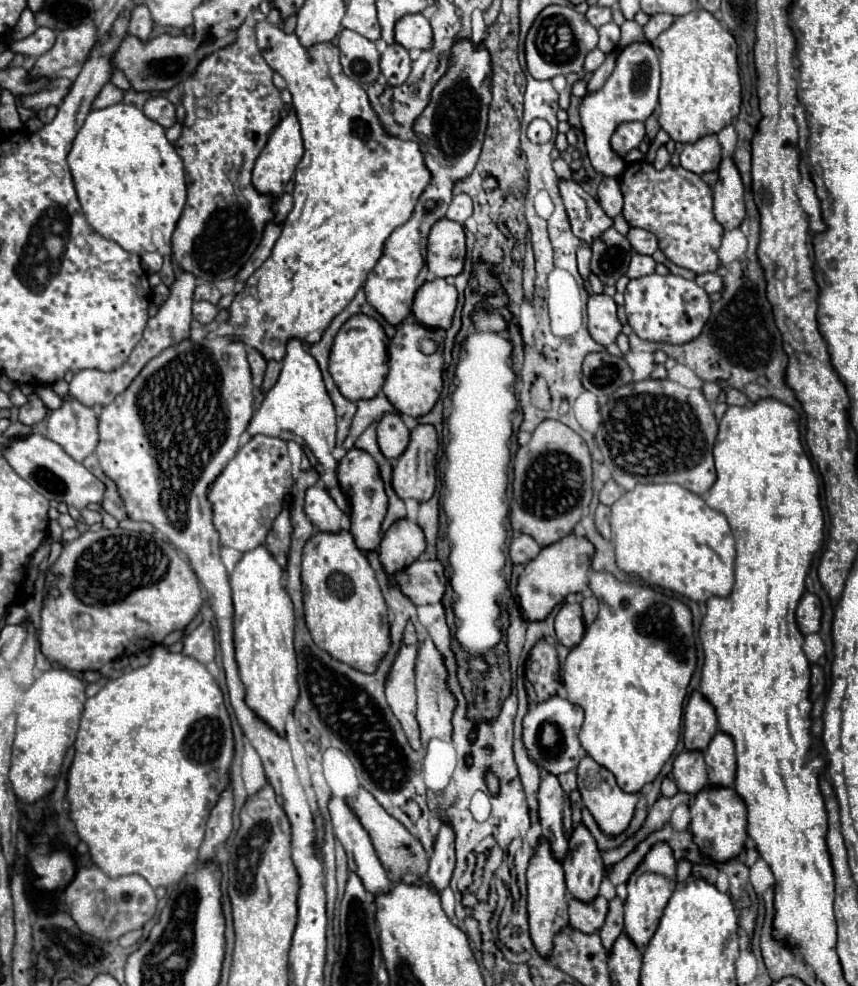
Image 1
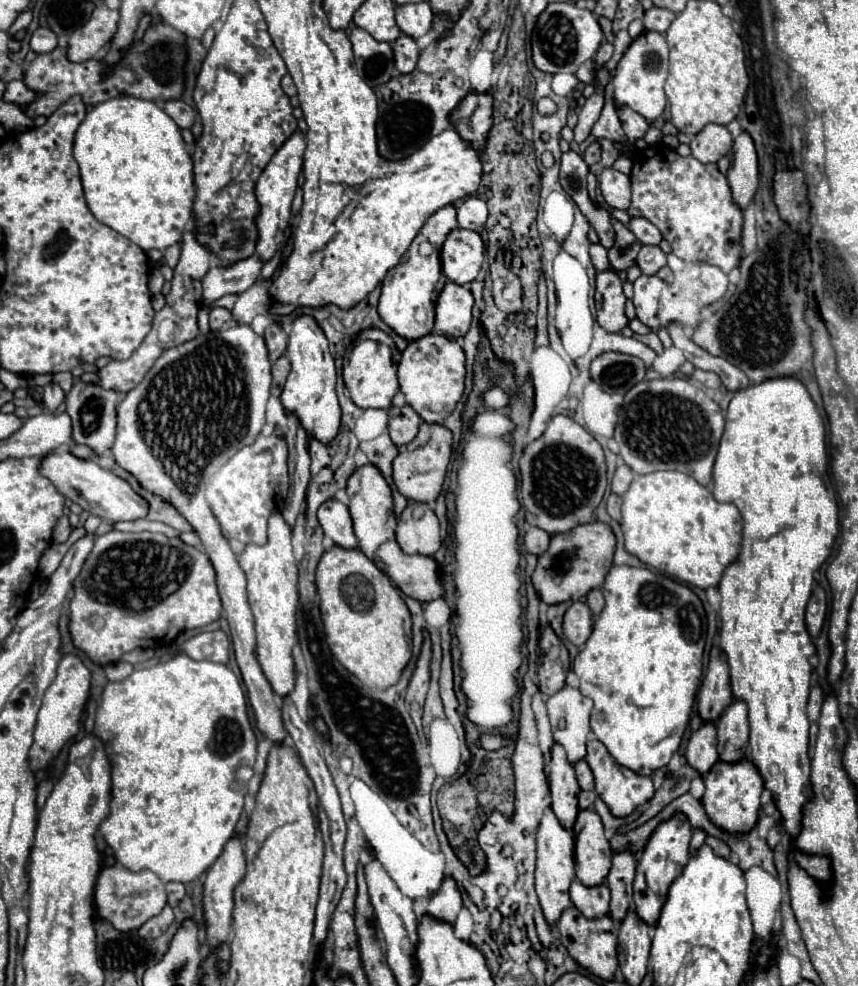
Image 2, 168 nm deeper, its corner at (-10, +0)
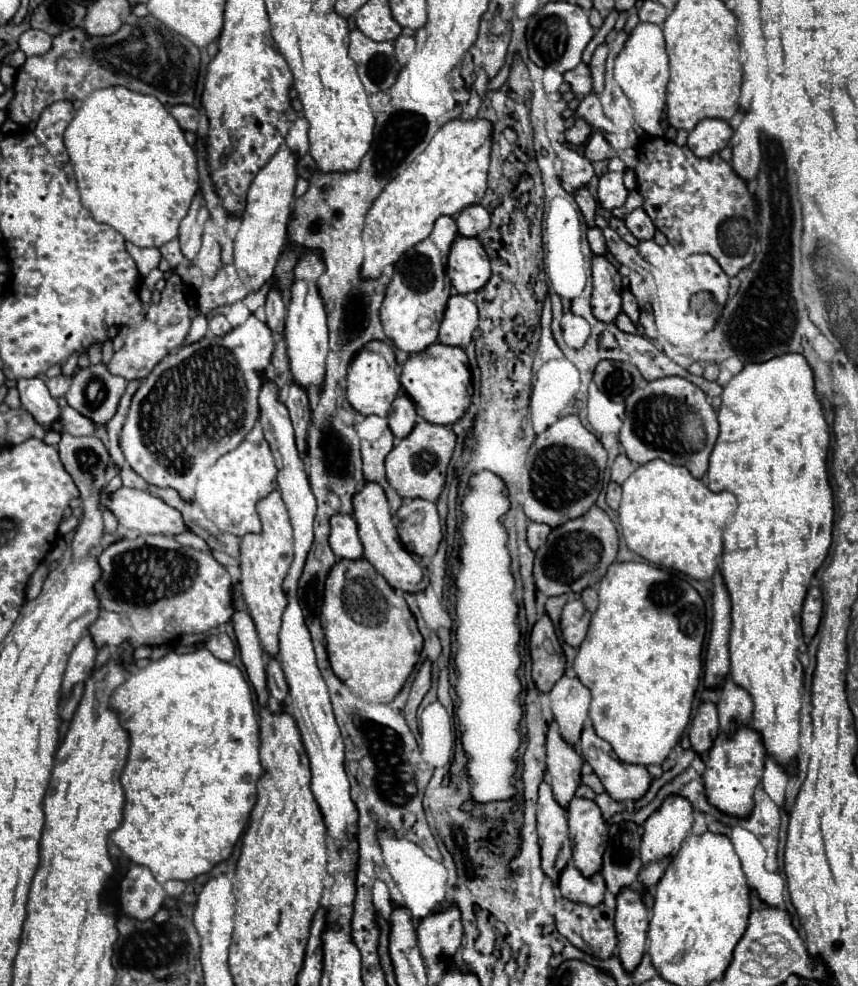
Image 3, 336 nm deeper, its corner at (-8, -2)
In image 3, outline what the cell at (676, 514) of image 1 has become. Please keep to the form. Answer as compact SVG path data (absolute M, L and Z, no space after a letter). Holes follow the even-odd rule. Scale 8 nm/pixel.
M648 461L646 465L638 465L636 471L622 483L618 521L628 549L636 555L654 565L664 565L664 569L676 569L698 581L708 581L718 567L718 557L722 555L722 531L734 509L736 497L732 493L710 491L700 479L692 477L686 467L670 465L666 461Z

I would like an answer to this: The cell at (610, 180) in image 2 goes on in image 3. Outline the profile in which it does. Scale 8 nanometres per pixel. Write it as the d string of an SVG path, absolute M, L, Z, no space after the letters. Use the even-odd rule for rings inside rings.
M606 173L598 183L598 202L601 207L612 211L622 207L628 197L628 189L622 183L622 173Z

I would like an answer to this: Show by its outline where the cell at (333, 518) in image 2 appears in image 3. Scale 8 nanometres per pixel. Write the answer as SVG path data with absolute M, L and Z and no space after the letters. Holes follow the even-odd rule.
M334 515L330 531L330 547L338 559L360 559L364 547L358 537L358 527L352 515Z

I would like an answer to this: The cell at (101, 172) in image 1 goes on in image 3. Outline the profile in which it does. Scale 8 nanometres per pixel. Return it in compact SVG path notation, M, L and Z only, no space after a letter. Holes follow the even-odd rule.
M122 85L92 91L64 131L64 145L74 167L82 205L98 223L112 225L126 241L138 247L162 247L178 235L180 221L186 217L190 201L198 191L198 161L178 121L154 95L136 93Z

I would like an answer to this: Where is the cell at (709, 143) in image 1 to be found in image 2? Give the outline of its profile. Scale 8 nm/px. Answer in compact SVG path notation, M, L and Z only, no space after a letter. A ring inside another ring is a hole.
M710 123L692 137L690 149L700 163L716 163L732 149L732 135L724 125Z

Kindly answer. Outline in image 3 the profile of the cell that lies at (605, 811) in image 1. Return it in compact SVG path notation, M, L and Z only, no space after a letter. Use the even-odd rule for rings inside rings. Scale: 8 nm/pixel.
M590 725L582 729L580 751L584 761L592 765L594 773L600 777L612 799L636 801L648 791L652 777L648 775L646 767L614 759L612 747L604 739L600 739Z

